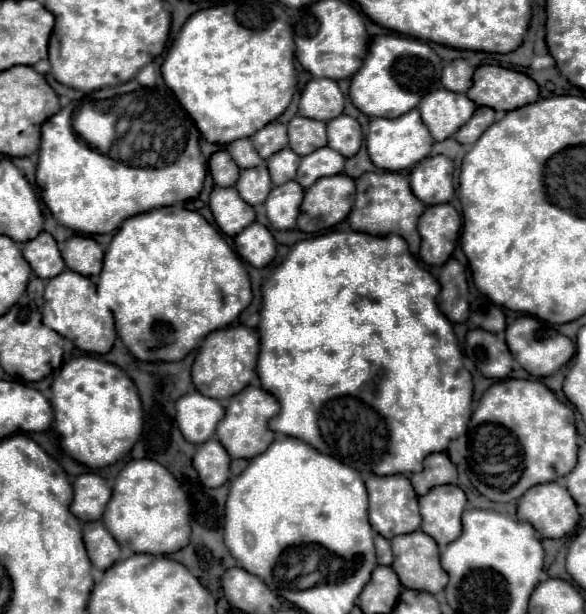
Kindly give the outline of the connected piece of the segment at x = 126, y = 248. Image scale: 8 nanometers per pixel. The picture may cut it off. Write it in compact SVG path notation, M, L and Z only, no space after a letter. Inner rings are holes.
M174 206L154 208L128 218L114 234L114 240L105 252L100 275L96 279L86 278L96 286L96 306L100 314L106 314L106 310L114 314L114 330L122 334L123 343L130 353L143 362L184 360L206 334L226 328L252 302L248 272L224 236L198 212ZM160 321L172 324L173 328L172 341L166 344L166 348L165 344L159 343L154 332L154 325Z

